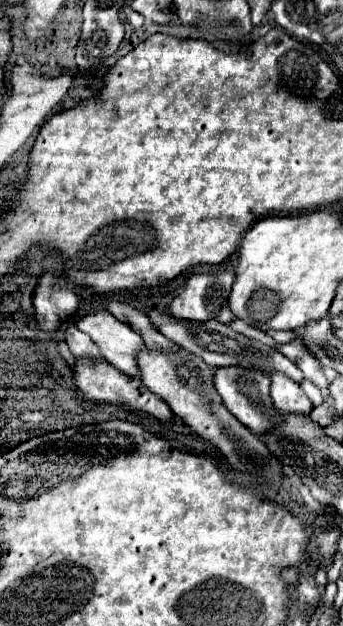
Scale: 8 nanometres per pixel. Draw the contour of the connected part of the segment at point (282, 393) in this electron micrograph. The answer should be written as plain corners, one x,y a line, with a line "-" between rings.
281,372
271,374
271,398
277,410
287,410
295,414
309,414
313,410
309,398
303,394
299,384

